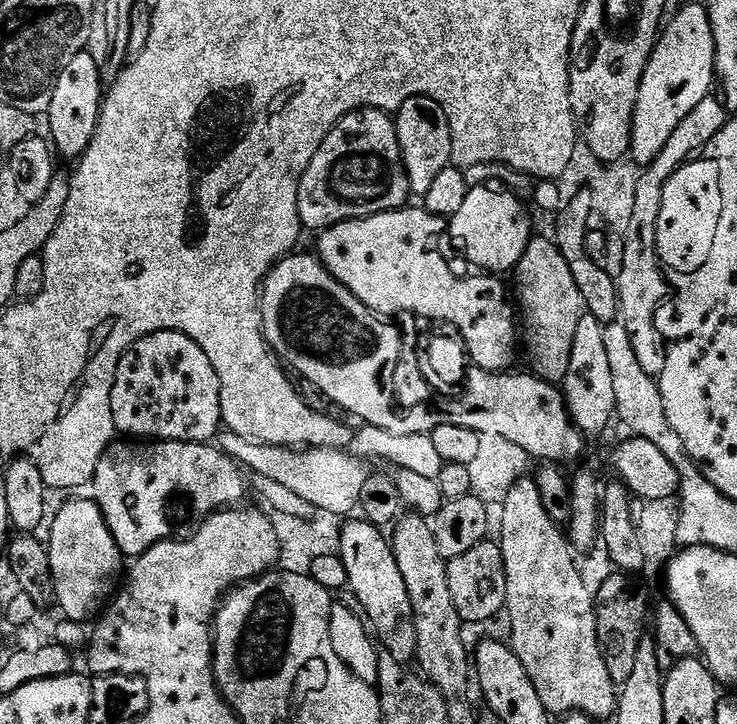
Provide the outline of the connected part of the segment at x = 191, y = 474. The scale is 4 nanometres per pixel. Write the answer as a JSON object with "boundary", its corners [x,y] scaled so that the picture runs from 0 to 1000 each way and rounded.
{"boundary":[[[206,610],[185,617],[190,619],[163,619],[155,627],[142,627],[128,662],[141,673],[140,695],[144,702],[147,695],[148,702],[147,727],[170,769],[191,768],[210,747],[229,744],[235,739],[239,713],[281,715],[330,692],[326,691],[331,685],[327,648],[297,617],[232,610]]]}

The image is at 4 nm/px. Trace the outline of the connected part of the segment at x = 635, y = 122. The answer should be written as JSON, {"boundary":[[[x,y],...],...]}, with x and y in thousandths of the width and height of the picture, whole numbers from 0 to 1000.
{"boundary":[[[954,4],[934,6],[912,29],[905,29],[904,37],[897,43],[890,68],[879,81],[877,97],[871,102],[871,113],[863,137],[863,151],[858,153],[858,185],[855,189],[855,215],[878,229],[893,218],[898,200],[906,195],[906,188],[920,180],[920,174],[929,163],[946,149],[954,138],[962,137],[969,116],[972,97],[972,59],[966,51],[966,33],[961,28],[961,12]]]}

